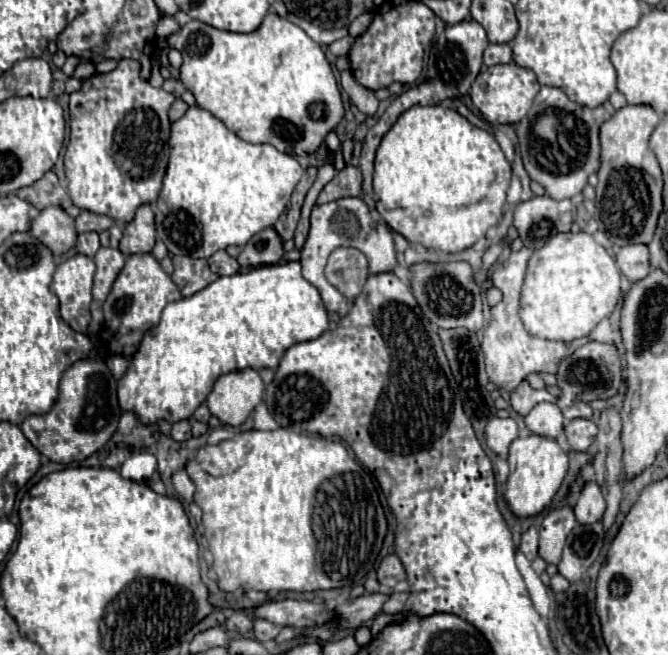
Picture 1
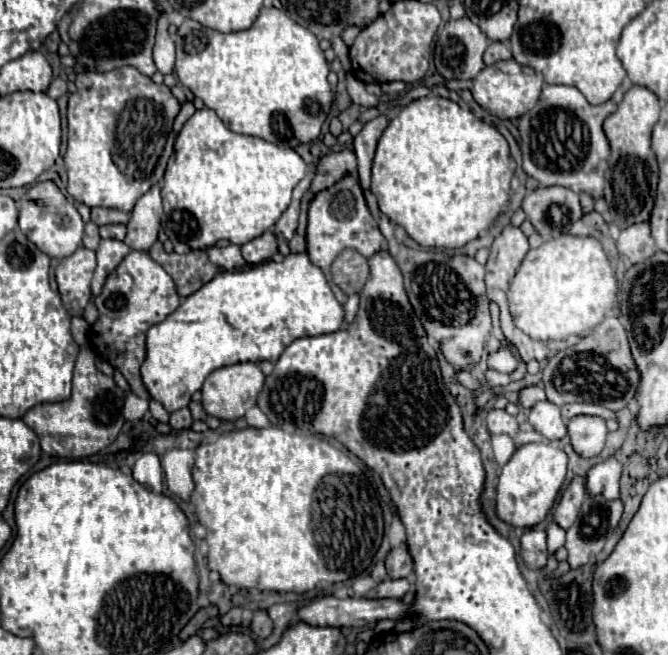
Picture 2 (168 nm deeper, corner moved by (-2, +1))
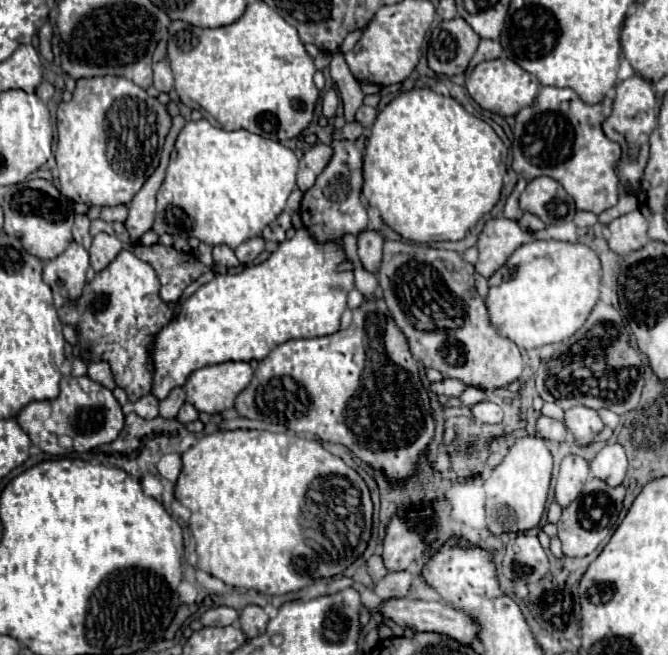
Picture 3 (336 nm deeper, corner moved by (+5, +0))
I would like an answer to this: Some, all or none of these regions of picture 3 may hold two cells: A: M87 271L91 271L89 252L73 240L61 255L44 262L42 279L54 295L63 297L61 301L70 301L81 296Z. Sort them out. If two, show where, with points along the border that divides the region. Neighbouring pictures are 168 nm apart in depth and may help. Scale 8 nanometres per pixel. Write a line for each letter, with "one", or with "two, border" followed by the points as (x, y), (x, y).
A: one

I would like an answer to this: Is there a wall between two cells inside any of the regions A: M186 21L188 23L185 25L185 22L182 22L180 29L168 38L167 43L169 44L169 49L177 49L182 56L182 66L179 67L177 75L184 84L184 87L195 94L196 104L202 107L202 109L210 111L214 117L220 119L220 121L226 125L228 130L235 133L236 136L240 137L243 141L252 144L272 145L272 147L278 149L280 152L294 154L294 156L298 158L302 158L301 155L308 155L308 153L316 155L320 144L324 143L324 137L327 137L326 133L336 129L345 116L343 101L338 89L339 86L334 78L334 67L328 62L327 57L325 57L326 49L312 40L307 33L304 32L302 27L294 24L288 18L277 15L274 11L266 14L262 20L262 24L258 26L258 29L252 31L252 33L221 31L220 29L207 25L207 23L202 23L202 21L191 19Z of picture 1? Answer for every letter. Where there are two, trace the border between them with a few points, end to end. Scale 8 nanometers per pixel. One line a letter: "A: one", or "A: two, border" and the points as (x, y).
A: one

